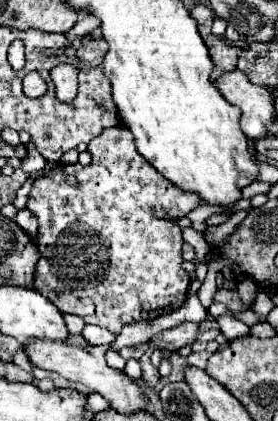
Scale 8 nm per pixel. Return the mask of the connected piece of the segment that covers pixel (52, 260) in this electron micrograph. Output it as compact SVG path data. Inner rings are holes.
M114 126L114 128L106 128L100 136L96 136L90 144L88 144L88 152L92 154L92 162L90 166L80 166L80 164L60 164L58 168L52 170L50 176L38 178L32 186L32 192L28 196L28 208L34 212L34 216L38 218L38 248L40 248L40 260L36 264L36 278L34 278L34 288L44 294L48 300L52 300L60 312L64 314L76 314L80 318L84 318L86 324L96 324L102 326L110 332L118 332L124 324L128 322L138 322L138 320L148 320L148 318L156 318L162 314L170 314L176 308L180 308L186 300L186 292L190 286L190 276L188 272L182 268L182 232L176 224L172 224L172 218L180 218L186 216L190 210L194 210L196 206L200 206L200 196L196 196L196 192L180 192L180 188L176 188L176 184L172 184L170 180L164 180L164 176L160 176L160 172L156 172L148 160L144 160L144 156L140 156L140 152L136 152L136 144L134 144L134 136L132 132L128 132L128 128L124 126ZM66 176L76 176L78 178L78 186L70 186L66 182ZM156 208L164 208L164 212L168 214L168 220L160 220L154 216Z

